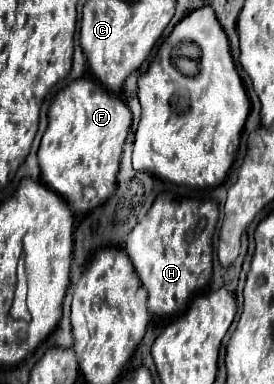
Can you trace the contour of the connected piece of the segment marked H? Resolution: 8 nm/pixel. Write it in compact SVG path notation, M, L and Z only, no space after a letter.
M162 193L152 203L152 209L126 237L126 253L140 275L142 285L148 291L148 309L156 315L182 315L188 307L188 299L210 285L212 277L212 235L218 223L218 203L216 201L180 201L176 203L168 193Z

